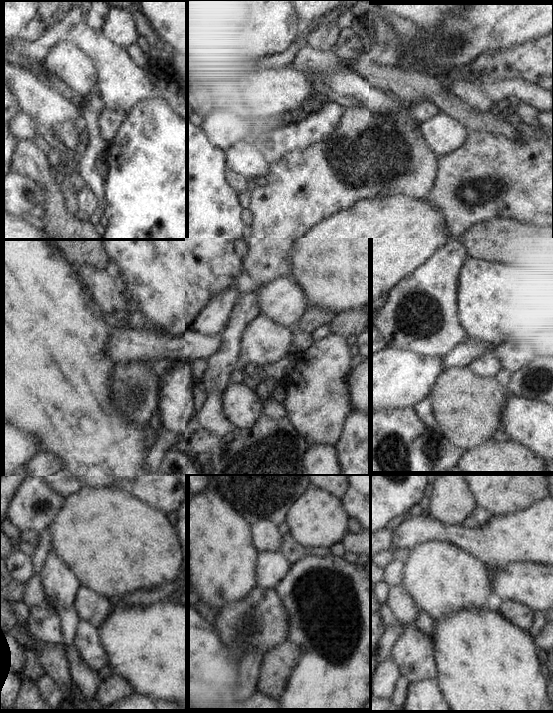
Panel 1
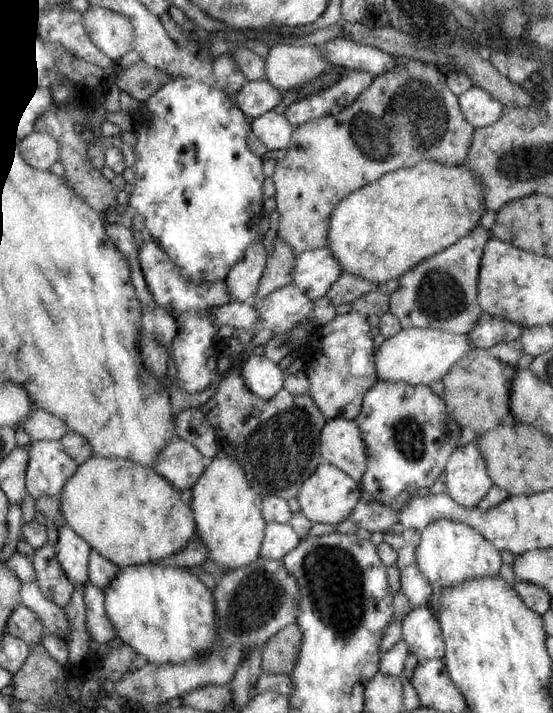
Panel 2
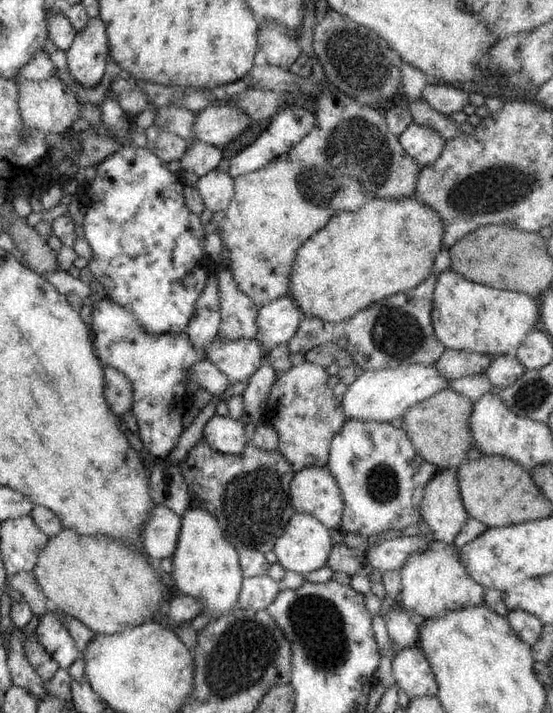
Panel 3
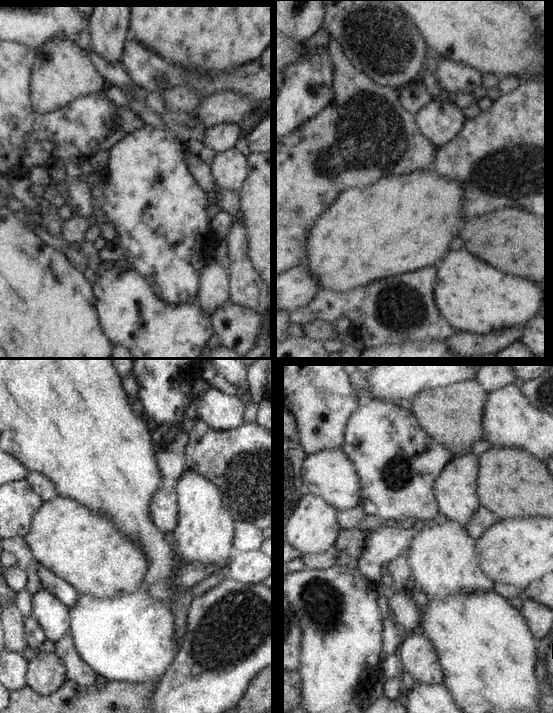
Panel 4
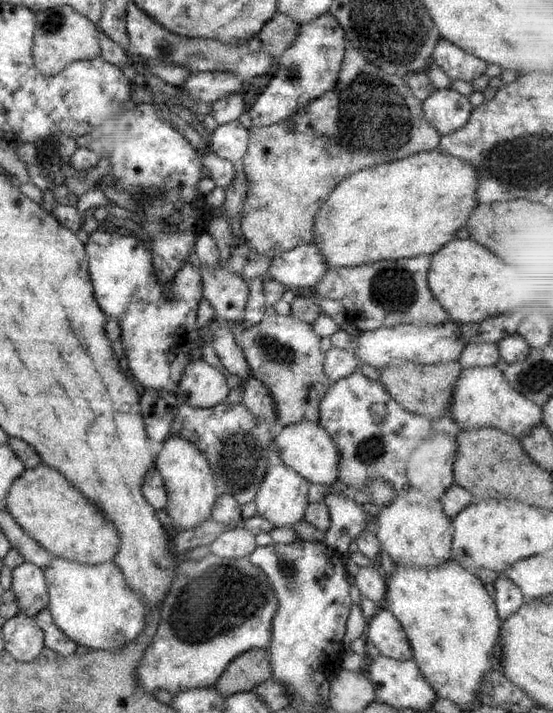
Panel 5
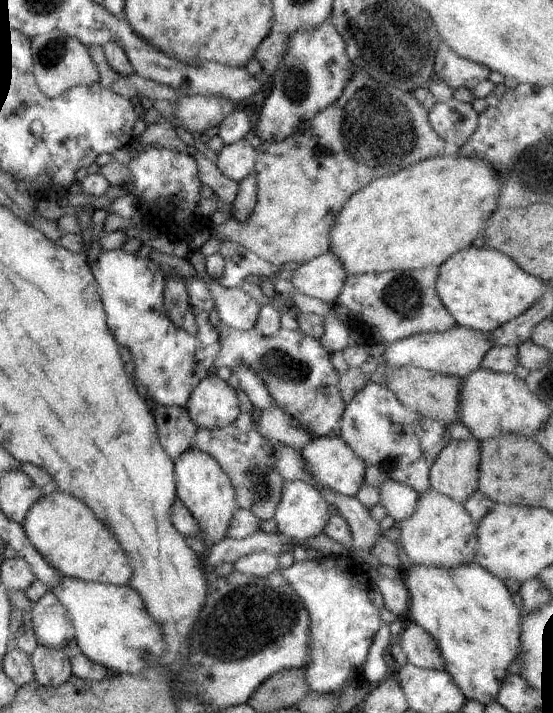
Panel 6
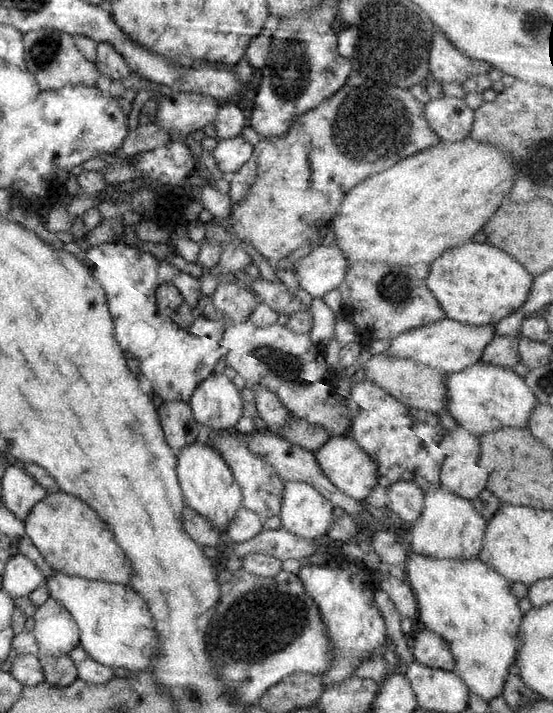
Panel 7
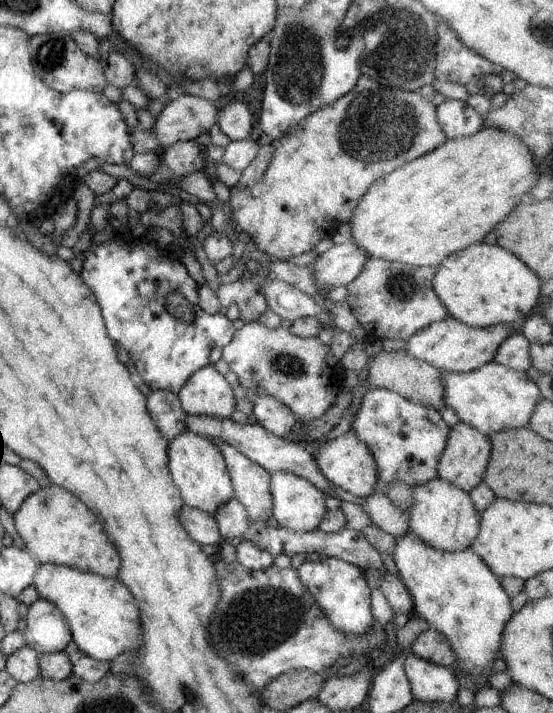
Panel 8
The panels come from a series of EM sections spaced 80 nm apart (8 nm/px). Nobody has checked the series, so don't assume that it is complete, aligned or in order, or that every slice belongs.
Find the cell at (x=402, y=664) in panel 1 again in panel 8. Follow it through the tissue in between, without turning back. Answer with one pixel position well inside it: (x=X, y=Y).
(x=432, y=646)

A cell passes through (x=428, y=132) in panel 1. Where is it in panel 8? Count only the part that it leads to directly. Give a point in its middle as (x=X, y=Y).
(x=458, y=119)

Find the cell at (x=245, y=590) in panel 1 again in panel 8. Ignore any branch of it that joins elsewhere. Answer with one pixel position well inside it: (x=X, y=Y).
(x=196, y=463)

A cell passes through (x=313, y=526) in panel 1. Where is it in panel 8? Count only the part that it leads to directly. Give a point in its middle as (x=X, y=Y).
(x=299, y=506)

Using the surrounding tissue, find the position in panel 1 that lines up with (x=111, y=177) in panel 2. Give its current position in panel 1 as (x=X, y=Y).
(x=85, y=215)

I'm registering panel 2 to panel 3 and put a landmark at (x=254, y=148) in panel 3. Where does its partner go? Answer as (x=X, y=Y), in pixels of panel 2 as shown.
(x=312, y=94)

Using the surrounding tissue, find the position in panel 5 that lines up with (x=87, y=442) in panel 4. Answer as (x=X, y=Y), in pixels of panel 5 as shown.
(x=75, y=413)

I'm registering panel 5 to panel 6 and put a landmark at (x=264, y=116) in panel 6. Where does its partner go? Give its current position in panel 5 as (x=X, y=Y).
(x=260, y=97)

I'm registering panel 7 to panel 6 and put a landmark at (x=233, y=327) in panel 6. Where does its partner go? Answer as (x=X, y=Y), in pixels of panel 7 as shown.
(x=227, y=324)

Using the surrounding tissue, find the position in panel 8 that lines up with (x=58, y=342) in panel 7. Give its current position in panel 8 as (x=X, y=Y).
(x=52, y=339)

